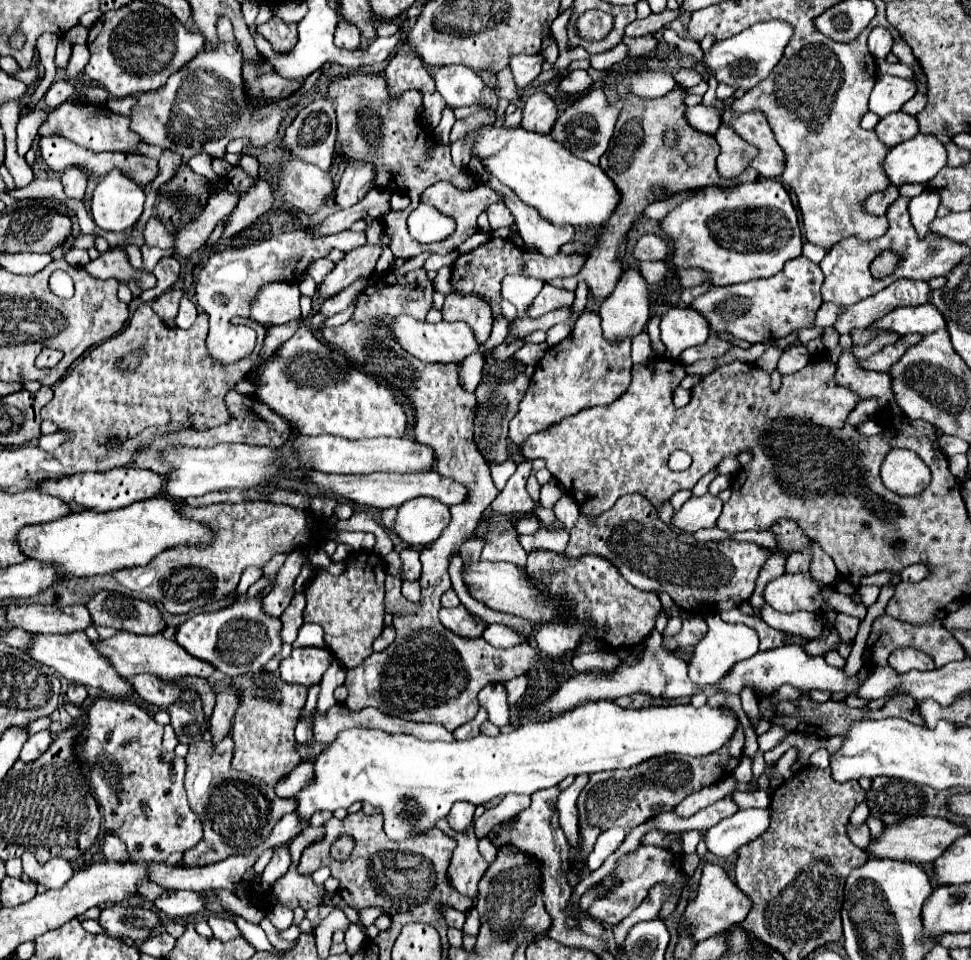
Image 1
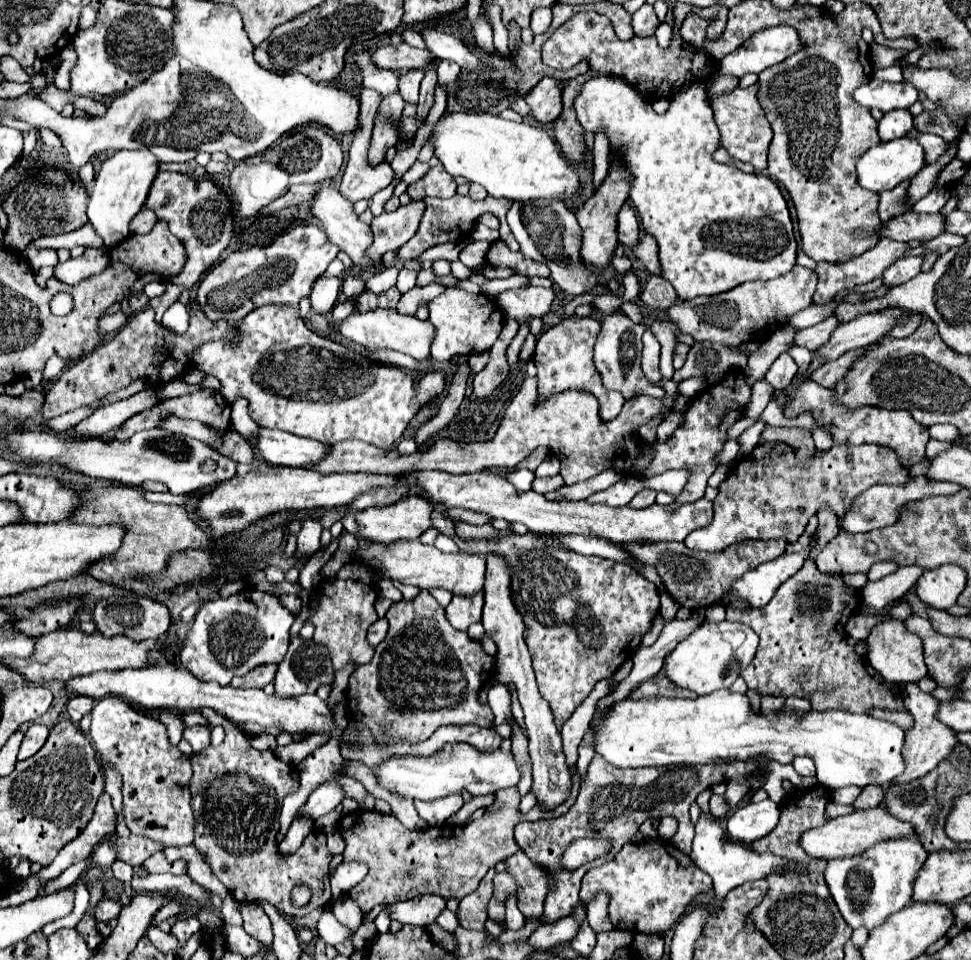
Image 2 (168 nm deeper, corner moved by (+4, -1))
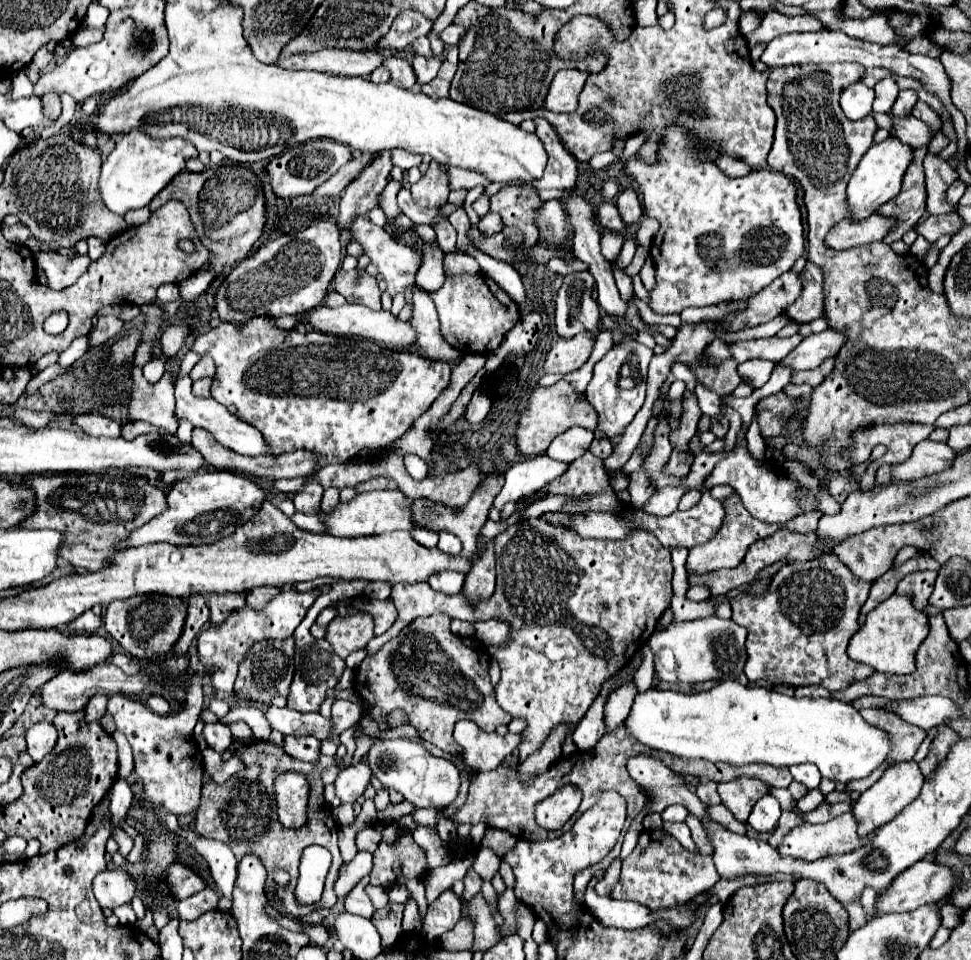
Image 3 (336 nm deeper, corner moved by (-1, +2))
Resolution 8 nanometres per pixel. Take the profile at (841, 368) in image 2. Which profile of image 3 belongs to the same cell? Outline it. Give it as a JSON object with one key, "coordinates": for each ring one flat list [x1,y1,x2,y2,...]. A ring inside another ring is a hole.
{"coordinates":[[829,358,829,360,825,360,821,366,817,366,817,368,813,368,813,370,801,370,801,372,795,372,793,374,793,384,809,384,809,386,819,386,829,374,831,374,831,370,833,370,833,366,835,366,835,358]]}

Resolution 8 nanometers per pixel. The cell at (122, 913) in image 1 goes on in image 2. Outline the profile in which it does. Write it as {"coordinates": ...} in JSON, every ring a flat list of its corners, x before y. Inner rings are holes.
{"coordinates":[[102,899,98,905,96,905,96,921,112,921,112,919,116,919,118,917,118,913,120,913,120,909,122,909,122,903,120,901,116,901,116,899]]}

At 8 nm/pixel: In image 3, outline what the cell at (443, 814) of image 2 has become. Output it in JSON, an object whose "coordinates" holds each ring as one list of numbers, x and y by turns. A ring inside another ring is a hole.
{"coordinates":[[383,738,371,746,367,752,371,768,375,776,383,782,385,788,395,788,417,808,435,808,441,812,449,804,455,802,459,794,459,770,457,766,447,758,431,756,427,750,423,750,419,744,409,742,407,738,389,740]]}

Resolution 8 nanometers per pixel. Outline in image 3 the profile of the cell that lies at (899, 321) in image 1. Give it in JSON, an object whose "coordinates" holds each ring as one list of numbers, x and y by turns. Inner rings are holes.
{"coordinates":[[827,328,819,334,811,334,807,336,801,346,797,346,797,350,793,350,793,354,789,354,789,358,785,358,785,366,797,370,811,370,817,368,823,360,837,356,839,350,845,346,847,342,847,334,837,330,837,328]]}

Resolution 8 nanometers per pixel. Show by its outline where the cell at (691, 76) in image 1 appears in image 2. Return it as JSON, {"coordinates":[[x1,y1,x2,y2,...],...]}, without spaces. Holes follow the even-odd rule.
{"coordinates":[[662,23,658,29,656,29,656,39,660,43,660,47,668,47,670,45,670,39,672,39,672,27,668,23]]}

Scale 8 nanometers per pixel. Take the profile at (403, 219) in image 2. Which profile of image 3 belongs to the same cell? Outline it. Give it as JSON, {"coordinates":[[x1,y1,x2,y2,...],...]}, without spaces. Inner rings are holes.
{"coordinates":[[437,162,429,164,429,170,423,174,423,178,411,186,411,192,413,200,423,208,439,208,447,202,449,182,445,182,445,174,441,174]]}

